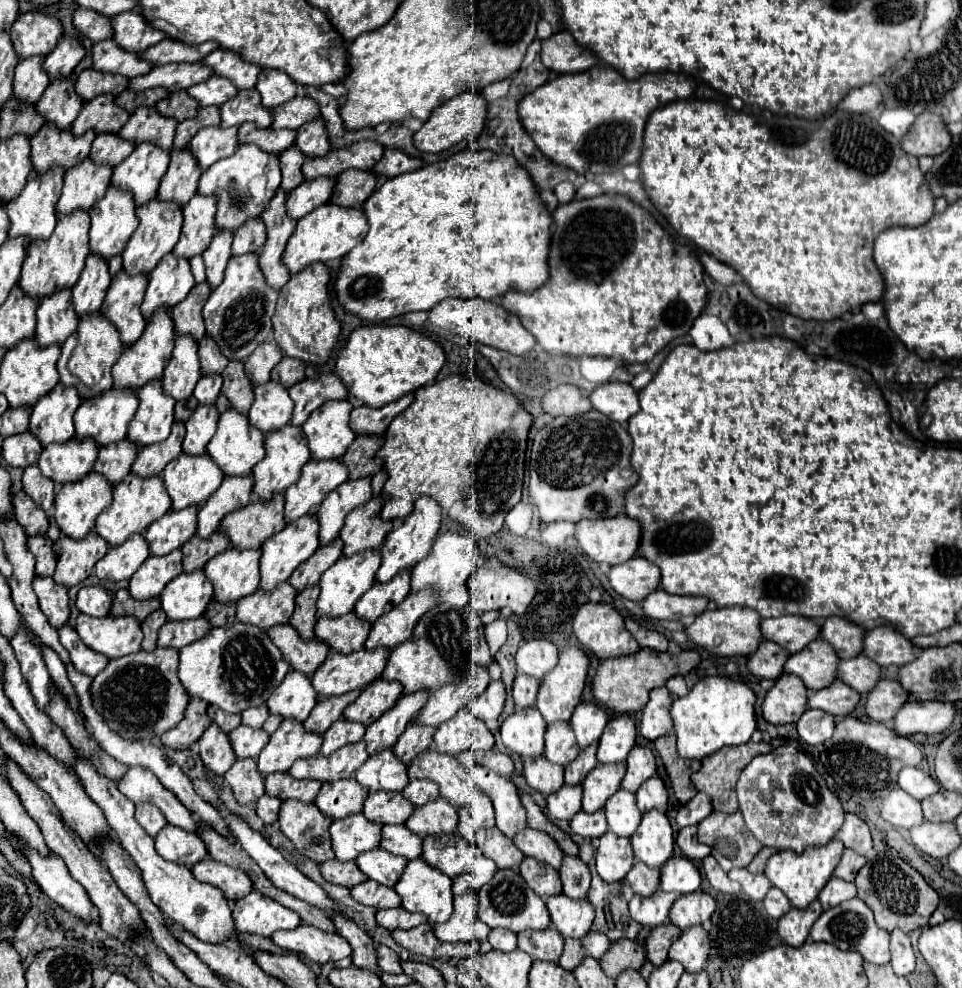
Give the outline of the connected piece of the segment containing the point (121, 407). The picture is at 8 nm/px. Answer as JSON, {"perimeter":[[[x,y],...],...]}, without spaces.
{"perimeter":[[[110,388],[86,402],[80,404],[80,408],[74,414],[74,426],[76,426],[76,438],[84,438],[84,436],[92,436],[100,446],[118,442],[122,438],[126,438],[126,428],[134,416],[138,408],[138,396],[134,394],[134,390],[130,388]]]}

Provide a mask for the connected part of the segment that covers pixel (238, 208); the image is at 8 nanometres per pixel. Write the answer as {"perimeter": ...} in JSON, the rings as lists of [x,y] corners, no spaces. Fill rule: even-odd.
{"perimeter":[[[240,144],[232,156],[222,158],[202,174],[198,192],[218,196],[216,228],[236,232],[248,218],[262,214],[262,208],[266,208],[266,204],[280,188],[280,180],[282,178],[276,154],[262,152],[256,144]]]}

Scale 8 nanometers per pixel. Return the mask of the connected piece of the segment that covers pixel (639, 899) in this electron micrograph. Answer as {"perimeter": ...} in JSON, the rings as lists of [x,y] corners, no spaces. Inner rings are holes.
{"perimeter":[[[656,890],[648,898],[634,894],[630,900],[630,916],[632,916],[632,920],[640,922],[642,926],[656,928],[656,926],[668,922],[668,912],[676,898],[678,898],[678,894],[664,892],[664,890]]]}

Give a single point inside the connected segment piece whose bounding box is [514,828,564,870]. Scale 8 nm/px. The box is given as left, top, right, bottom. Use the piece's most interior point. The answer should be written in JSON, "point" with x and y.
{"point":[539,845]}

